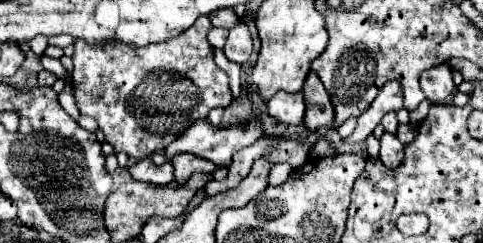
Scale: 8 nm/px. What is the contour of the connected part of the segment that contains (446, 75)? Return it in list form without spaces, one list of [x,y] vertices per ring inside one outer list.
[[[448,64],[430,68],[422,72],[420,78],[420,88],[430,104],[440,104],[444,100],[450,100],[454,94],[454,82],[452,82],[452,72]]]

